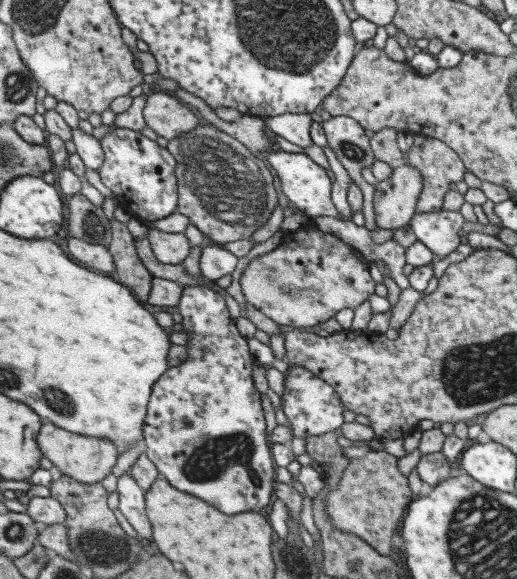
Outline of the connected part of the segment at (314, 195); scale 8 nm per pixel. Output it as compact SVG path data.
M278 148L269 151L265 156L268 167L273 172L280 183L281 193L286 196L289 202L299 211L309 216L310 221L316 216L329 216L339 221L346 221L347 218L341 216L336 211L330 197L330 182L321 166L311 161L305 153L289 153Z

